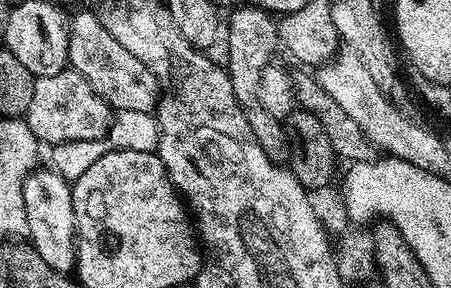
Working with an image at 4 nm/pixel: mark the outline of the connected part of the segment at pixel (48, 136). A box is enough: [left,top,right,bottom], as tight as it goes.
[24,70,112,146]

